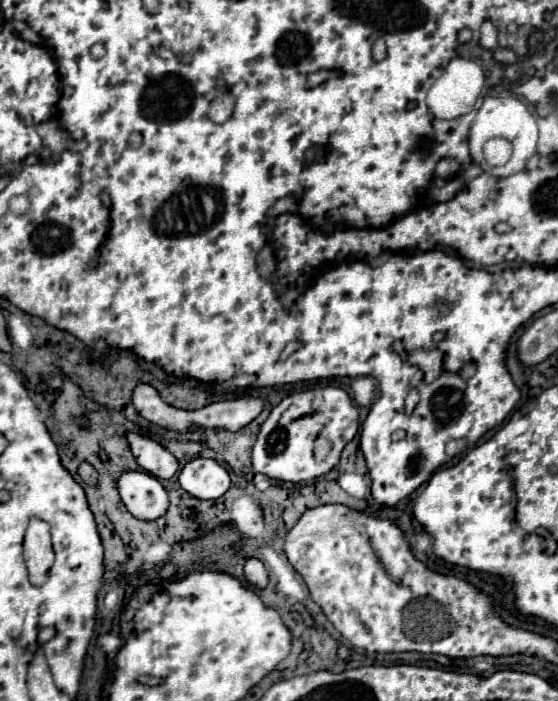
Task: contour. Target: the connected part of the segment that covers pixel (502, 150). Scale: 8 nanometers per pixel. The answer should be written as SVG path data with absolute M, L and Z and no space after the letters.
M491 137L483 145L483 157L489 167L503 167L513 153L513 143L505 137Z

